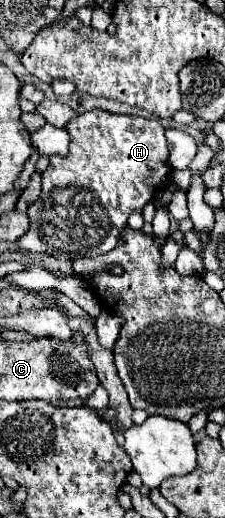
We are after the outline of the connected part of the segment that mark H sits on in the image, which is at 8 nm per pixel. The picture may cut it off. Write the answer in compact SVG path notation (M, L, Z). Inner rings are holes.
M92 109L76 115L66 129L72 137L70 153L66 159L50 159L48 169L42 173L42 193L26 211L30 217L30 229L18 239L18 249L26 253L48 253L58 261L96 257L114 249L116 237L126 225L128 215L132 211L142 211L162 183L170 179L172 171L168 167L168 141L164 127L156 119Z

